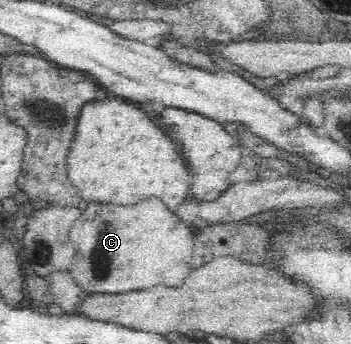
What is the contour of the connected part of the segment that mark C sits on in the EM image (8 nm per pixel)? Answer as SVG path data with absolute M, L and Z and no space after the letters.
M155 196L131 206L91 201L68 233L76 250L68 271L88 293L116 295L159 284L178 287L191 272L195 236L192 228Z

